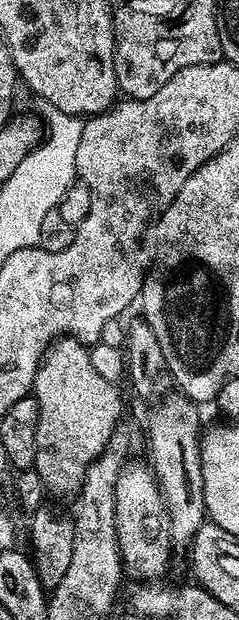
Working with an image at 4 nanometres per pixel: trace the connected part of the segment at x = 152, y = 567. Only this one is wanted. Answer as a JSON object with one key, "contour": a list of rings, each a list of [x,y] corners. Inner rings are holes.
{"contour":[[[124,465],[115,485],[115,515],[117,516],[117,540],[123,568],[135,580],[159,580],[173,561],[169,512],[166,500],[155,479],[150,465]]]}

